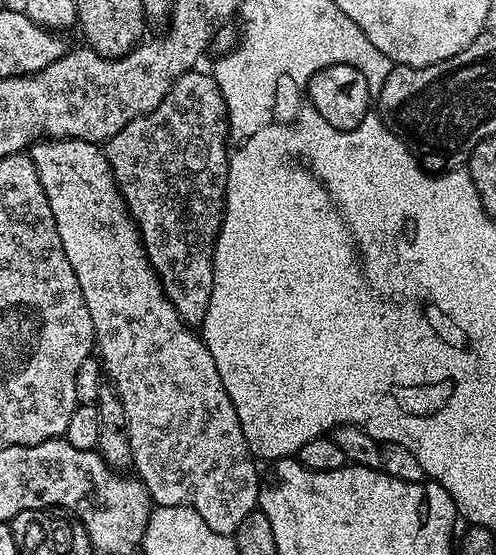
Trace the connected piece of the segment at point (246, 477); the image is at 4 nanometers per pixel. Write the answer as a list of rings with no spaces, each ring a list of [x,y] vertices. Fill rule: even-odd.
[[[43,139],[30,146],[28,155],[36,167],[36,175],[40,175],[40,187],[44,187],[48,195],[48,203],[52,207],[52,219],[56,219],[56,231],[60,231],[60,243],[64,243],[64,255],[68,255],[68,263],[72,263],[72,271],[76,271],[76,279],[80,283],[84,303],[92,315],[96,353],[100,358],[100,364],[109,384],[113,385],[120,395],[120,403],[124,403],[124,415],[128,415],[128,439],[132,443],[133,472],[150,493],[151,502],[155,506],[187,505],[188,508],[194,508],[200,513],[204,522],[212,527],[212,531],[232,535],[238,530],[240,523],[244,523],[244,519],[255,512],[258,504],[260,469],[258,473],[259,466],[244,439],[244,431],[236,415],[236,407],[232,407],[232,399],[228,399],[228,391],[224,391],[224,383],[220,383],[220,371],[216,371],[216,363],[212,360],[212,355],[208,355],[208,347],[203,343],[201,336],[182,320],[174,304],[168,300],[156,271],[151,267],[150,260],[146,258],[146,249],[142,245],[142,237],[138,234],[138,224],[134,222],[126,209],[126,200],[110,174],[110,164],[105,152],[92,141]]]

